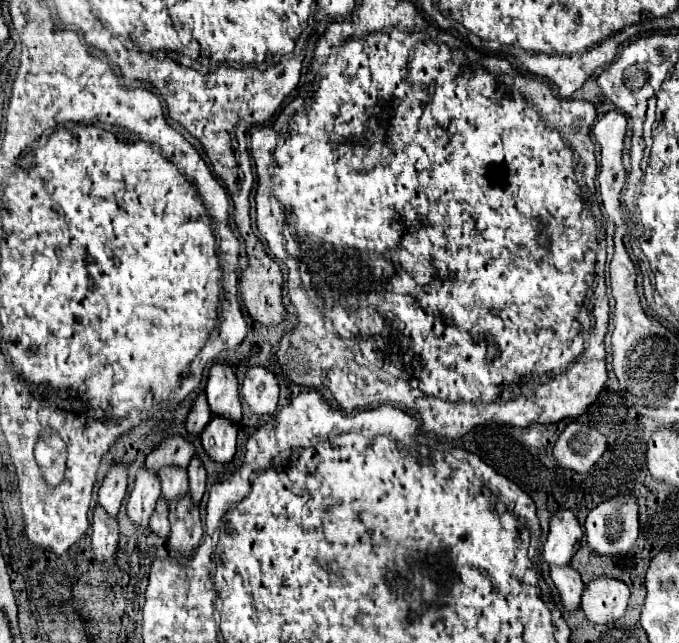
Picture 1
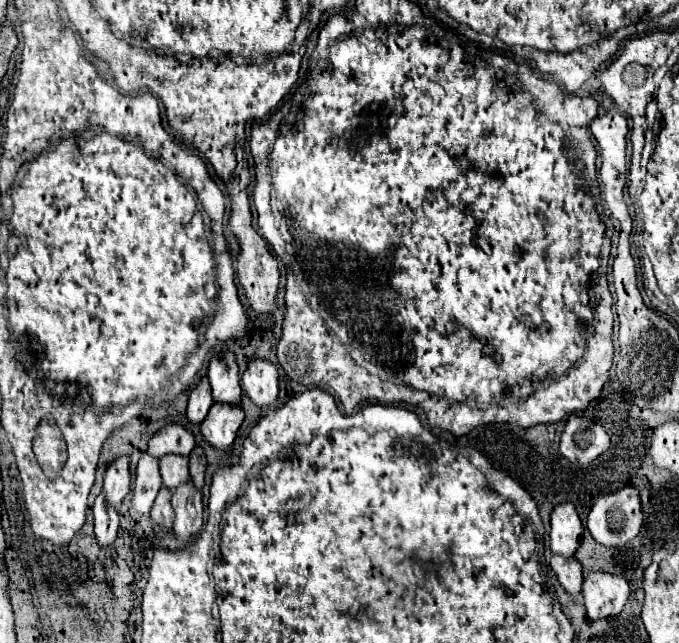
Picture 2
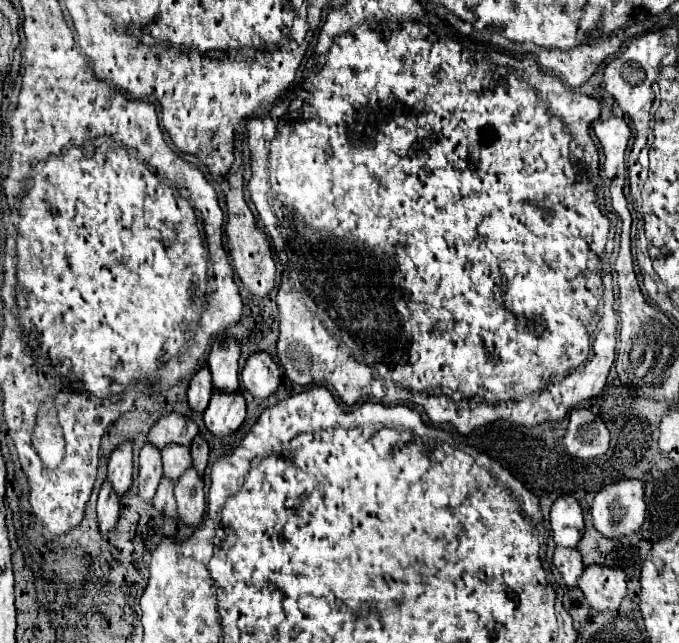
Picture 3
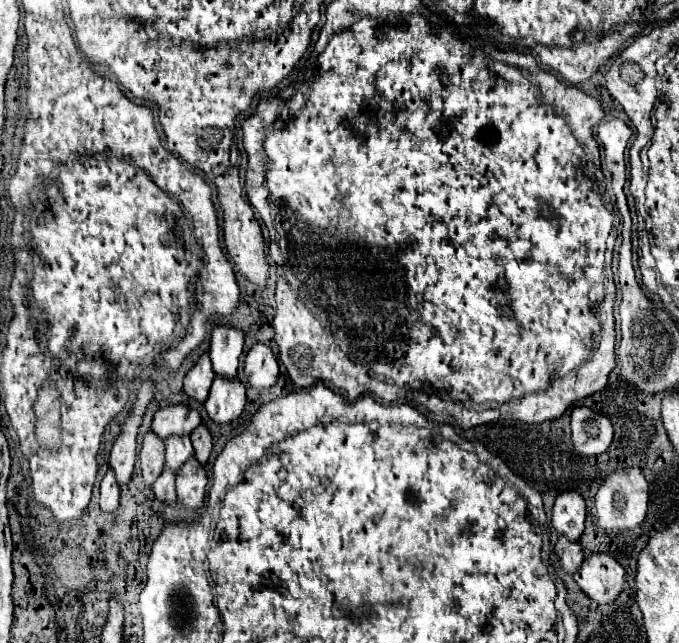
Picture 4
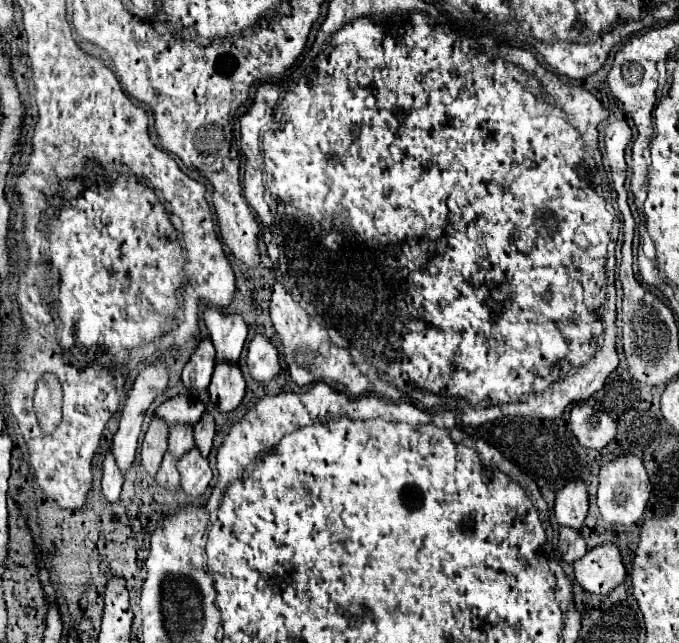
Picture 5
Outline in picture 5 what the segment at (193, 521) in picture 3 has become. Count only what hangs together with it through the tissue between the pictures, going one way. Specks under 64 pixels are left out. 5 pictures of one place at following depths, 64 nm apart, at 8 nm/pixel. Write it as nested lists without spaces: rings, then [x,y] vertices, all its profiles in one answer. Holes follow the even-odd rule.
[[[192,448],[184,458],[178,460],[178,472],[180,472],[180,488],[184,490],[184,494],[192,498],[200,498],[212,480],[208,460],[200,456],[198,448]]]

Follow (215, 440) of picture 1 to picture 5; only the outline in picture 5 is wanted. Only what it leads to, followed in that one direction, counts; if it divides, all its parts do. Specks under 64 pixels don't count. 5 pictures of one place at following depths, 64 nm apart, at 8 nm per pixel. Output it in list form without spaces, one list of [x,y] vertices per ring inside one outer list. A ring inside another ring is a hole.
[[[216,364],[210,382],[210,402],[224,414],[234,412],[244,400],[244,378],[238,366]]]

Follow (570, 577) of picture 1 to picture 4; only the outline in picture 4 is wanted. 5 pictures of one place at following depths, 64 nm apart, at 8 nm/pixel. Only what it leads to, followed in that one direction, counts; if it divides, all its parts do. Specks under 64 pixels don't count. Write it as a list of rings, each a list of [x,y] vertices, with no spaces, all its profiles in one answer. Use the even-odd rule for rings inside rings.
[[[558,538],[556,546],[554,546],[554,554],[560,562],[560,566],[572,576],[580,570],[580,564],[584,562],[584,556],[582,556],[582,548],[578,542],[568,542],[566,538]]]

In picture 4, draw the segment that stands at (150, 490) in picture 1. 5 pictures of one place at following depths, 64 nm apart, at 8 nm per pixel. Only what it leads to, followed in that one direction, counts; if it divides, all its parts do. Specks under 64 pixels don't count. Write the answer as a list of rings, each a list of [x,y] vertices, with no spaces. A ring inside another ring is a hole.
[[[148,432],[144,436],[140,448],[140,468],[146,488],[152,488],[152,484],[164,470],[164,442],[154,432]]]

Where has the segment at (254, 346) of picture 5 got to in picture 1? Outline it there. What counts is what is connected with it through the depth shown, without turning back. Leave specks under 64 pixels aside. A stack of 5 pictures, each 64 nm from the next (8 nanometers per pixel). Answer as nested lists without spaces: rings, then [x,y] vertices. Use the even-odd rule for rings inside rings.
[[[252,366],[242,382],[242,400],[256,416],[272,416],[278,404],[278,382],[274,374],[262,366]]]

